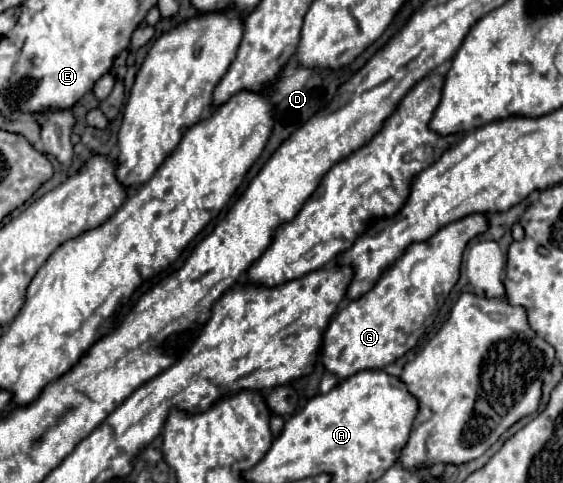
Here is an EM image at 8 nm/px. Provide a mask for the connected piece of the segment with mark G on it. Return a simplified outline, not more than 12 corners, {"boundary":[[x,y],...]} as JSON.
{"boundary":[[479,213],[413,243],[323,335],[343,381],[411,351],[455,287]]}

